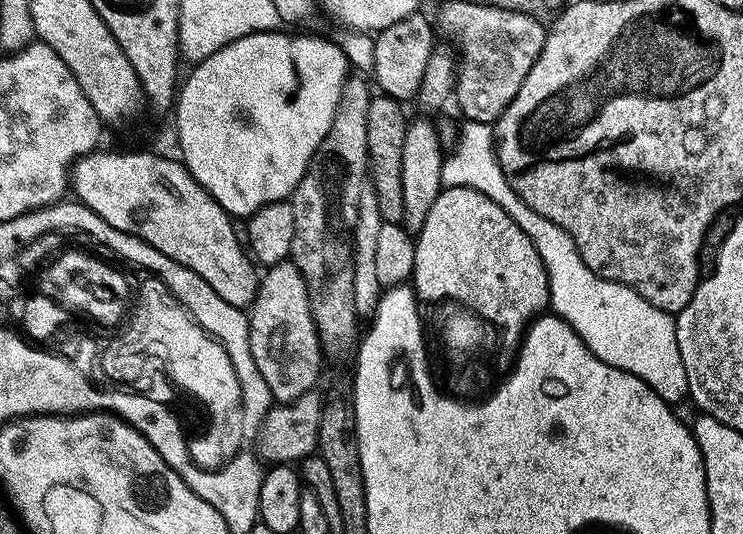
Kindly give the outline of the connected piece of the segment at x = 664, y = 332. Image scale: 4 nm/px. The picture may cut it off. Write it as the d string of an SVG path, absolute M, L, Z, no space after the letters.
M473 120L467 121L463 126L465 128L459 129L458 139L451 149L453 152L447 153L442 166L444 188L478 190L482 194L486 194L486 198L490 198L498 206L502 206L502 210L506 210L506 214L510 214L510 218L514 218L514 222L518 222L518 226L527 234L530 242L534 242L534 250L538 250L544 263L544 269L548 275L548 299L551 311L563 318L578 333L584 345L599 360L618 370L634 374L642 382L646 382L646 386L650 386L650 390L654 390L654 394L658 394L670 405L679 406L683 400L687 401L689 394L686 366L682 366L682 354L678 354L675 319L669 313L658 310L653 304L646 302L646 298L639 296L635 288L627 288L625 284L615 284L594 274L594 270L590 270L590 266L586 266L586 262L582 262L570 234L566 234L566 230L554 226L554 222L550 222L550 218L542 218L542 214L530 210L530 206L526 206L526 202L522 202L522 198L518 198L518 194L514 194L510 182L506 182L506 178L502 174L502 166L496 157L493 129L487 124L479 124Z

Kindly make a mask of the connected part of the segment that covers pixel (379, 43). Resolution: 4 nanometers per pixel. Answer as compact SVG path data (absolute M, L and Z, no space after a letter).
M423 11L412 12L406 18L394 22L394 26L386 26L374 36L374 66L371 75L376 76L376 84L385 96L393 96L395 100L408 102L413 99L422 83L426 62L434 49L434 24L424 17Z

